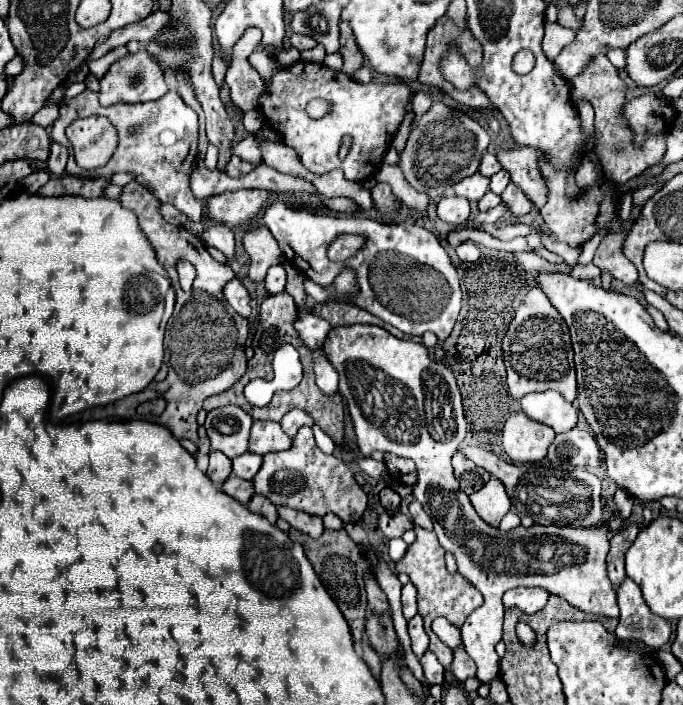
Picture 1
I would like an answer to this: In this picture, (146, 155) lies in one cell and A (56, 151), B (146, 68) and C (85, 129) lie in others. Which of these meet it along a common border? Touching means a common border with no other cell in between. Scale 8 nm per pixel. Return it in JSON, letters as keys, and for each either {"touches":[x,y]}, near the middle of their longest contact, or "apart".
{"A":{"touches":[57,142]},"B":{"touches":[128,103]},"C":{"touches":[116,137]}}

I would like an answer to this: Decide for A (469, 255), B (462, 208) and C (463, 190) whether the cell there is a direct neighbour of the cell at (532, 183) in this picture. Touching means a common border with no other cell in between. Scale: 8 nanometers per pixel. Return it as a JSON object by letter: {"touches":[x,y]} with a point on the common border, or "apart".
{"A":"apart","B":"apart","C":"apart"}

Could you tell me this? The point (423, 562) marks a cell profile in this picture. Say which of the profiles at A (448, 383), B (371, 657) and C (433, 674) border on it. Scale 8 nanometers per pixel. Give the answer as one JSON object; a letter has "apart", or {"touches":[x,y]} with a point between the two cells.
{"A":{"touches":[476,589]},"B":"apart","C":{"touches":[437,658]}}

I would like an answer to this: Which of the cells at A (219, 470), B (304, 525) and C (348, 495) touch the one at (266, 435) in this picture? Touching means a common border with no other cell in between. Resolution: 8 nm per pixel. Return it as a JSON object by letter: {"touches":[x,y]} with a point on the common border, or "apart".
{"A":"apart","B":"apart","C":{"touches":[279,451]}}

